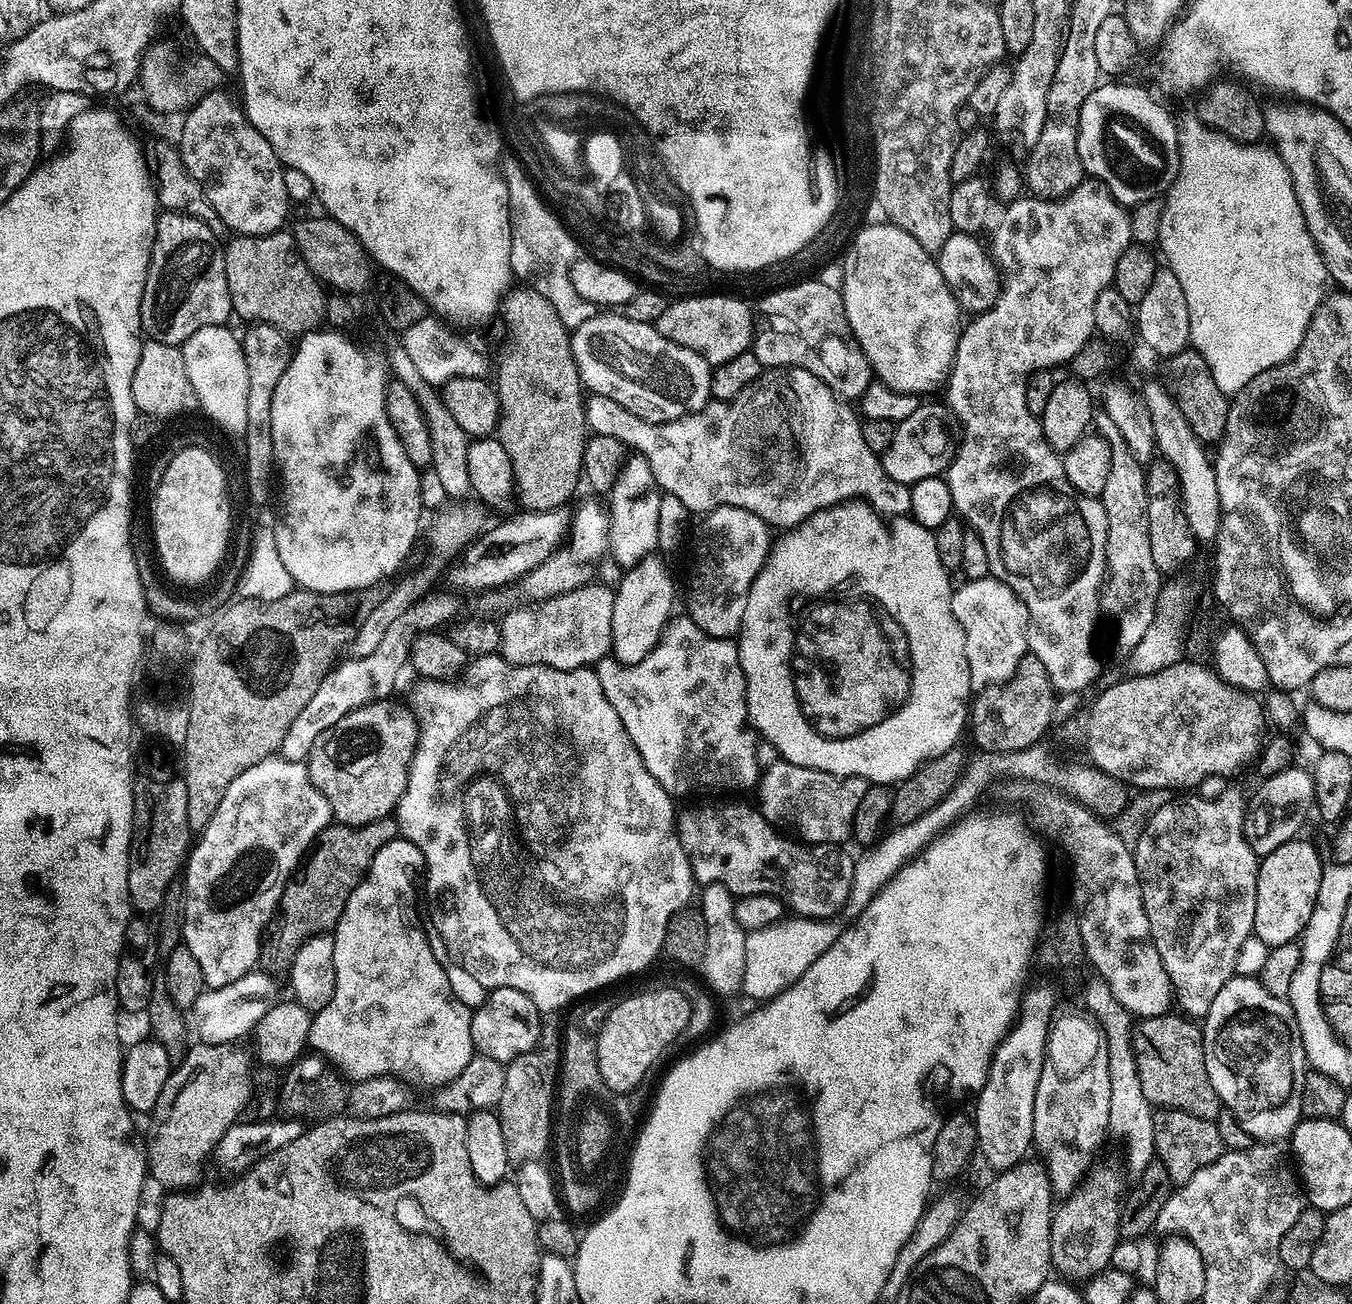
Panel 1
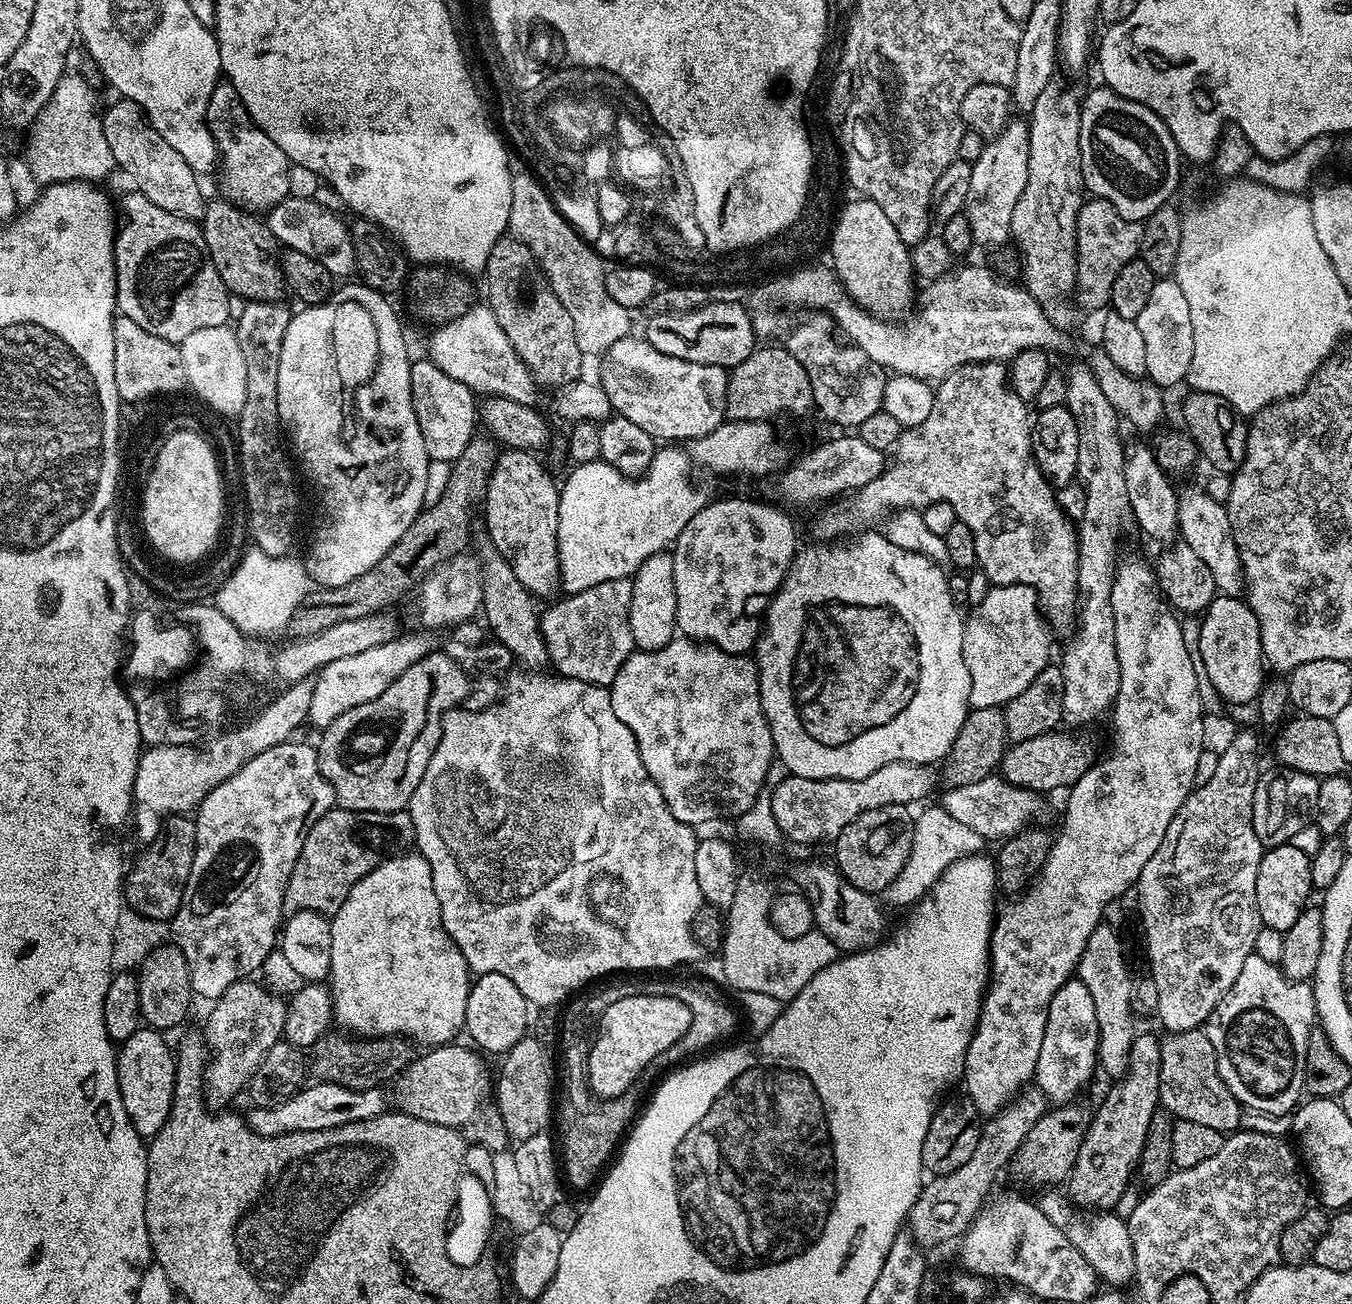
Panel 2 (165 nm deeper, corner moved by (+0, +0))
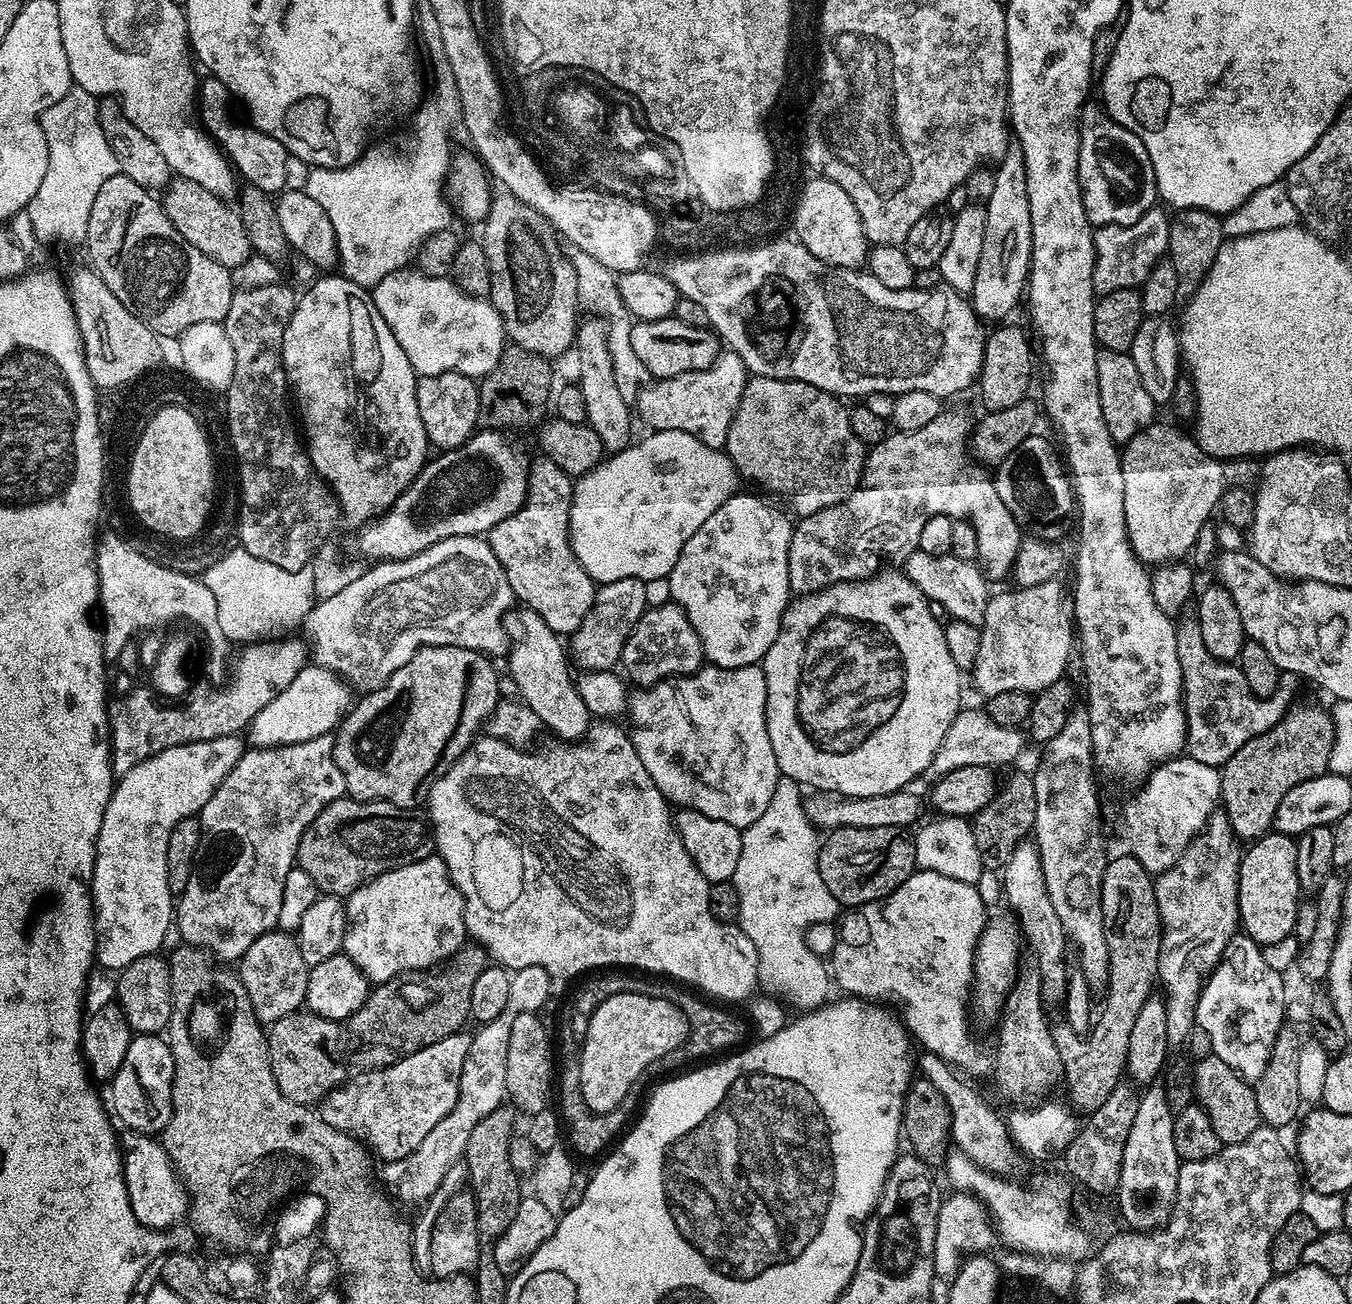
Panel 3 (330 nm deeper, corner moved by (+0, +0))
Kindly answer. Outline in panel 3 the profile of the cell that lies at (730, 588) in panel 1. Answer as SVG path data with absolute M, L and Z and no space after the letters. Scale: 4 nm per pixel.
M743 494L731 496L726 502L722 502L722 506L718 506L718 510L714 510L714 514L710 514L710 518L706 518L706 522L702 522L702 526L698 526L698 530L694 530L690 542L682 546L682 554L678 554L678 562L674 562L674 570L667 577L672 591L671 599L687 613L689 622L694 626L704 646L705 657L717 668L760 664L764 655L770 650L770 646L774 646L774 638L778 638L784 612L788 609L790 597L794 592L794 585L790 582L790 542L794 520L791 515L789 516L760 496L743 496Z

